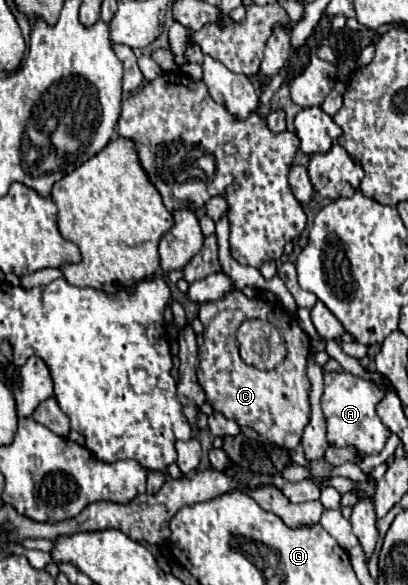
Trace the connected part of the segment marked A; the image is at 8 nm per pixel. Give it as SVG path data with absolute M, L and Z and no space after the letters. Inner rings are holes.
M324 372L324 394L322 394L322 412L328 424L328 442L334 448L352 446L360 454L380 454L390 430L382 424L376 414L378 400L384 392L370 380L358 378L350 372Z

